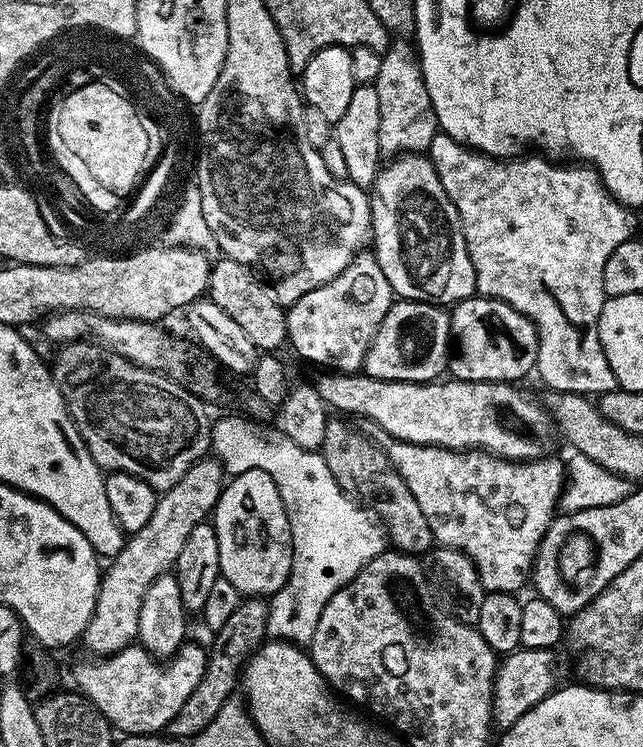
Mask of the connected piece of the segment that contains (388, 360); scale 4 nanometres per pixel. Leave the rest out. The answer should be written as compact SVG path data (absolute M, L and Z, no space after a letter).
M397 299L386 318L382 318L382 326L366 350L363 375L411 384L427 384L441 379L450 359L451 331L449 313L441 305L429 304L427 300Z

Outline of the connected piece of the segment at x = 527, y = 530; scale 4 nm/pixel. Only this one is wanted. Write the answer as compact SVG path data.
M393 439L387 443L383 445L384 453L406 486L410 486L414 502L422 506L435 543L467 554L478 570L485 593L519 593L519 588L529 583L538 546L557 515L560 494L566 483L565 461L560 461L556 454L539 456L536 460L501 460L499 456L479 450L439 448L433 444L411 444Z

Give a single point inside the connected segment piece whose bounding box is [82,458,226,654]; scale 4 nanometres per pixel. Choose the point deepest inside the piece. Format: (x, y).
(151, 552)

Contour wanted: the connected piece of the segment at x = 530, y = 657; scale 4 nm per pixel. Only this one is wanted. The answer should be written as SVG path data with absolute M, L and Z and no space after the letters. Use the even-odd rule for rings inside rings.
M517 648L499 661L492 687L492 722L497 729L506 730L522 718L538 702L555 692L560 680L559 651L551 648Z

